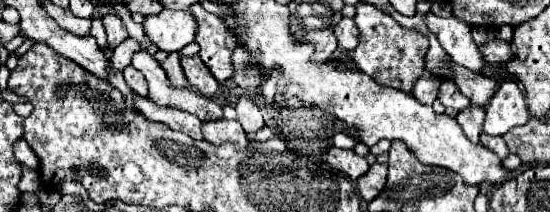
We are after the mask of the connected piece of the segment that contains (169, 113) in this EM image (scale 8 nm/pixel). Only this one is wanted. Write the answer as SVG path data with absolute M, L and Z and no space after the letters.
M134 94L136 96L136 108L140 108L140 112L144 112L146 118L156 120L156 122L164 122L168 128L184 132L188 136L192 136L194 140L202 140L202 132L200 132L200 118L192 116L188 112L180 112L178 108L160 108L158 104L152 104L152 100Z

